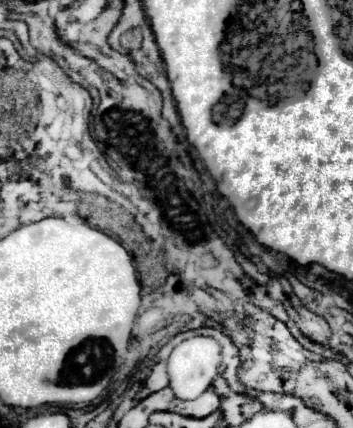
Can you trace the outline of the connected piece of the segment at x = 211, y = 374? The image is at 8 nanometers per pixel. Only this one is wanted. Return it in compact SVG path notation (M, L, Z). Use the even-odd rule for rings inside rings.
M192 337L174 347L168 357L168 377L170 387L178 399L196 399L202 395L220 373L220 345L212 337Z

